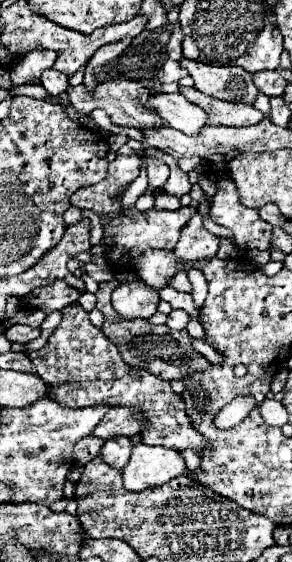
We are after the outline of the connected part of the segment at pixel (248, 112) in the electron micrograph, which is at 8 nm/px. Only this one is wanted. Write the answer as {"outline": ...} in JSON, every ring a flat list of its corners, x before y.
{"outline":[[180,87,180,93,184,93,184,97,194,105,200,105,208,113,212,125,242,127,242,125,258,125,264,119,264,115,254,105,212,99,200,93,196,87]]}

